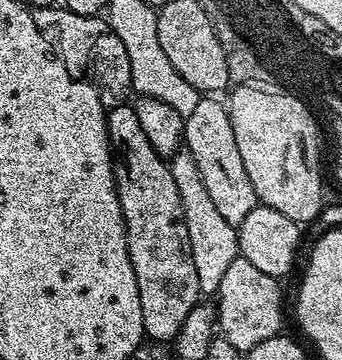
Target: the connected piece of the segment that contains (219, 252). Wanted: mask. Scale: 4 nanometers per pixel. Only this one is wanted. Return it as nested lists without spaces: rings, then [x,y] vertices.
[[[181,149],[171,156],[170,166],[174,185],[178,185],[178,197],[182,201],[186,233],[190,237],[190,253],[194,257],[194,269],[198,273],[198,285],[201,292],[219,292],[222,276],[234,261],[240,250],[237,228],[222,213],[218,213],[210,192],[202,182],[202,173],[198,173],[198,165],[187,149]]]

